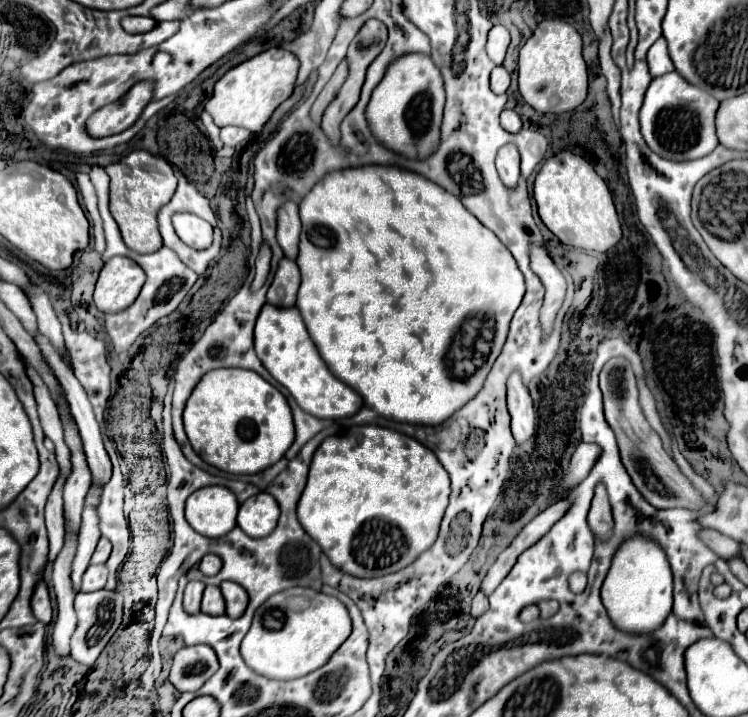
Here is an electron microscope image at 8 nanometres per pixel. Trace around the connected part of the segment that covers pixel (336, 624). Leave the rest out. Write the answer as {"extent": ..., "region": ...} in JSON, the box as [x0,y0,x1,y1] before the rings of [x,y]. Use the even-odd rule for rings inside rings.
{"extent":[240,587,352,679],"region":[[[292,587],[272,595],[254,615],[252,627],[242,639],[240,653],[250,669],[268,679],[304,677],[332,657],[332,653],[348,639],[352,623],[346,607],[330,595],[306,587]]]}

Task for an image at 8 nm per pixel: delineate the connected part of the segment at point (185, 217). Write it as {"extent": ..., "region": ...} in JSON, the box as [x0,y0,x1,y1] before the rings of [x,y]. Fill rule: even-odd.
{"extent":[172,213,212,249],"region":[[[174,213],[172,215],[172,225],[178,233],[178,237],[194,247],[194,249],[206,249],[212,243],[212,225],[204,221],[198,215],[192,213]]]}

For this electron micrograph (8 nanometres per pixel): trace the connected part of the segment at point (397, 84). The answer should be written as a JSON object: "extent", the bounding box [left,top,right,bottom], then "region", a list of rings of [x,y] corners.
{"extent":[366,55,446,159],"region":[[[404,55],[402,61],[390,65],[382,83],[366,107],[366,121],[374,137],[386,149],[406,159],[426,159],[440,145],[440,127],[446,93],[442,75],[426,55]]]}

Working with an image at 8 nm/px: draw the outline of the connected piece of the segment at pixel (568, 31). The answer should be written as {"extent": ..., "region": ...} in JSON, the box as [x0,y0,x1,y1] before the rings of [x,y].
{"extent":[518,19,588,113],"region":[[[544,19],[520,49],[518,89],[528,105],[542,113],[564,113],[584,103],[588,95],[588,65],[582,57],[582,35],[562,19]]]}

